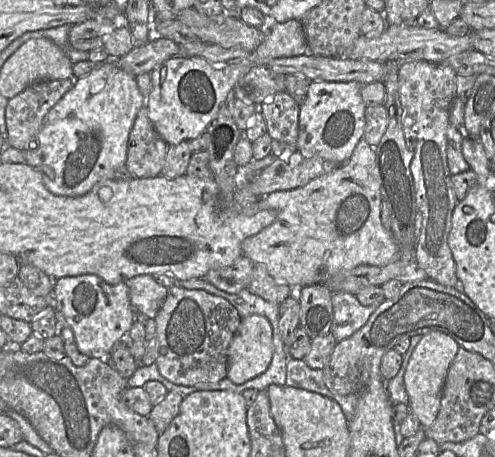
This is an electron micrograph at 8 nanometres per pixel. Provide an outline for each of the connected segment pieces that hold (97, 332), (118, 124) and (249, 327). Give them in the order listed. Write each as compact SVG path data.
M81 274L77 276L64 276L55 280L53 307L58 312L62 323L69 326L76 339L78 350L92 357L106 357L109 361L110 350L115 342L128 335L134 323L133 306L130 303L129 290L126 282L116 285L106 283L94 274Z
M104 61L103 65L86 76L75 79L73 87L55 104L46 114L41 128L38 132L34 147L25 151L25 159L28 165L42 173L46 188L55 195L60 196L81 196L92 189L92 187L103 179L114 178L117 168L125 165L127 157L128 138L138 111L145 106L145 97L140 92L136 77L119 68L114 61Z
M261 315L242 318L228 349L227 377L234 384L243 384L264 373L274 352L273 329Z

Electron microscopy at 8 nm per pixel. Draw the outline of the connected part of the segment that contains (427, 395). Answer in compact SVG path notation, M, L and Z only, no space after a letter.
M431 331L423 335L410 357L404 384L409 396L410 411L424 428L430 427L438 415L448 369L458 349L459 344L452 337L440 331Z

